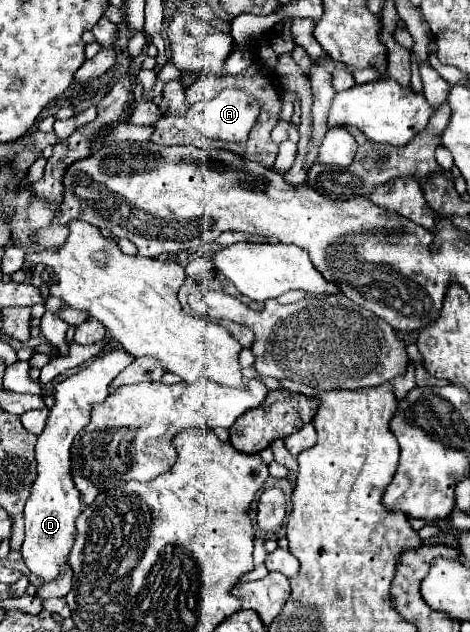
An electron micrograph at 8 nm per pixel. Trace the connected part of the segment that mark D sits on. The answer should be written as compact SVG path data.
M123 349L107 351L105 355L93 359L79 373L55 385L55 405L47 417L45 431L35 445L37 479L31 485L31 495L25 503L25 541L21 547L29 571L37 577L43 577L45 583L53 581L59 575L59 567L67 563L67 555L71 551L75 535L75 521L83 511L79 491L71 479L71 443L75 435L89 423L93 403L103 403L107 399L111 381L127 365L131 365L133 359L135 357L131 357Z

